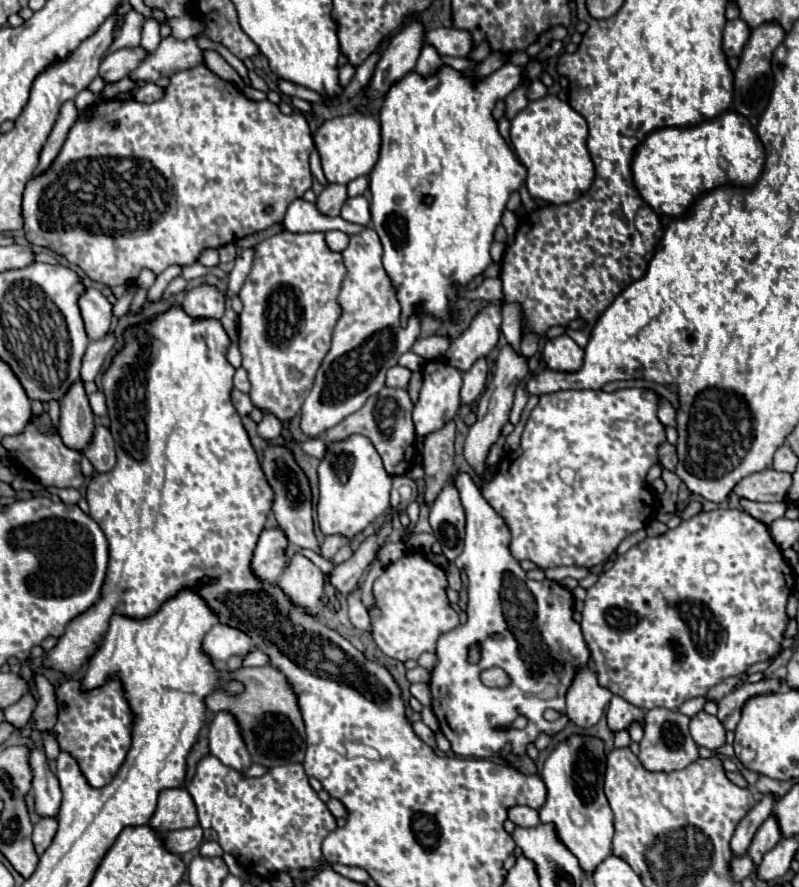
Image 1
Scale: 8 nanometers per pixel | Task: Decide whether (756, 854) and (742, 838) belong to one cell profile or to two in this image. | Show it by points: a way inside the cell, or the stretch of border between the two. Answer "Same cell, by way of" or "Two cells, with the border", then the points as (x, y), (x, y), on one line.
Two cells, with the border (748, 855), (749, 846), (759, 826), (772, 813)

